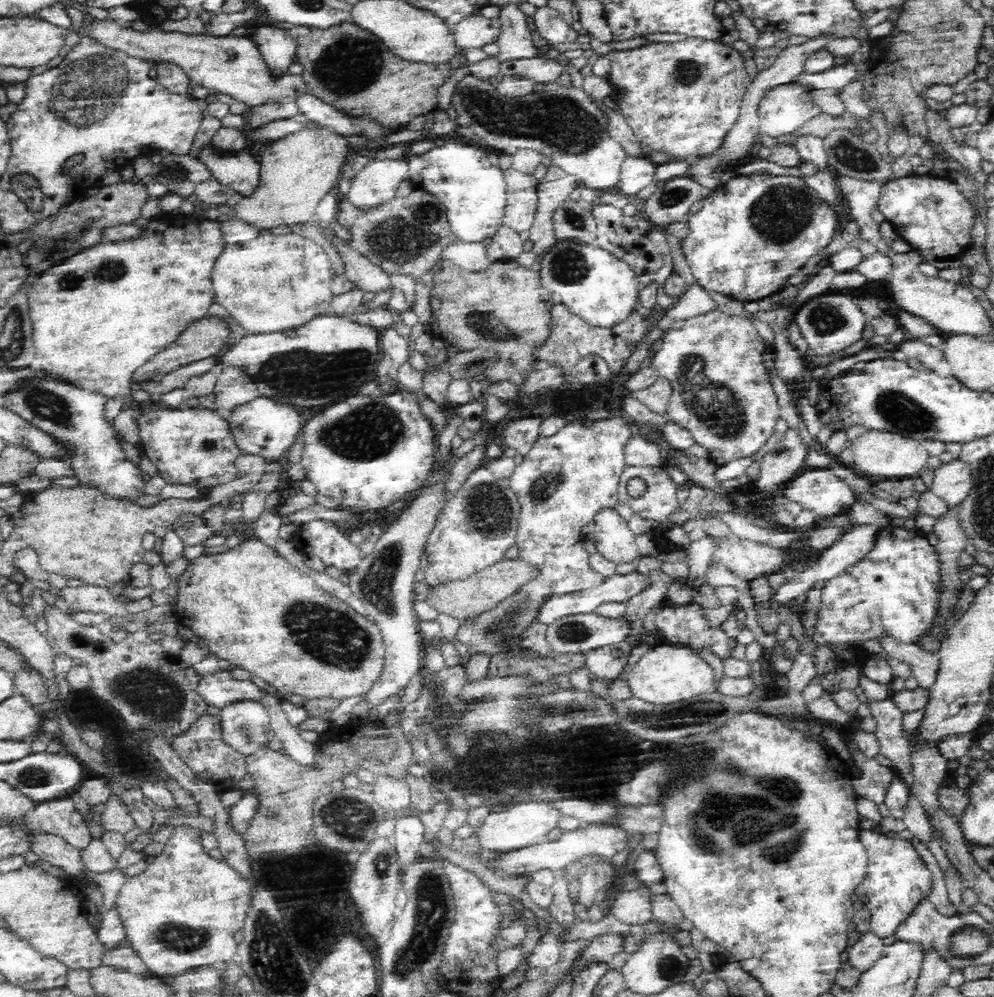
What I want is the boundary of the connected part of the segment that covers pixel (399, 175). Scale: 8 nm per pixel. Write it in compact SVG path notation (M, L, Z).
M406 157L398 160L374 159L352 180L345 197L357 209L367 211L395 198L400 183L408 180Z

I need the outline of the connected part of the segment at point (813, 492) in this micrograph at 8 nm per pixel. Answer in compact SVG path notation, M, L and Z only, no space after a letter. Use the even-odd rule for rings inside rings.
M805 469L781 490L781 494L800 504L803 510L814 512L819 519L847 511L856 501L848 483L836 477L826 480L826 470Z

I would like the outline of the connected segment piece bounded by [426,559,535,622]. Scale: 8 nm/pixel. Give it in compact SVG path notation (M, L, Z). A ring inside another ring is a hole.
M500 559L498 562L466 576L466 578L440 582L430 586L426 602L434 607L440 614L448 614L461 622L480 614L484 610L494 608L502 598L514 594L523 583L535 574L534 567L520 559Z

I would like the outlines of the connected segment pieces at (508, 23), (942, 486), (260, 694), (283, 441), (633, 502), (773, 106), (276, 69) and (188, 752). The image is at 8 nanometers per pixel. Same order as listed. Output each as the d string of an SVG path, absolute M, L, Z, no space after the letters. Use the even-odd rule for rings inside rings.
M508 2L500 7L500 34L496 41L500 49L496 58L500 63L506 60L535 58L538 50L543 50L534 46L528 16L520 10L519 4L520 2Z
M954 459L942 464L935 473L936 476L929 490L947 505L956 506L968 496L973 486L973 475L966 462Z
M228 670L202 676L197 693L212 706L223 709L244 701L256 701L264 704L266 691L258 681L234 679Z
M266 396L236 406L226 418L226 423L234 436L235 446L243 455L255 455L266 461L284 461L303 426L300 414L292 406Z
M632 467L624 468L618 487L619 502L630 505L634 515L642 518L658 520L660 524L666 522L666 516L679 509L676 494L679 485L672 482L666 470L661 467ZM638 478L646 483L646 490L642 496L630 496L628 483Z
M792 81L766 91L757 107L760 132L771 137L790 134L814 118L818 110L807 96L812 89Z
M262 25L251 38L274 77L288 73L297 56L297 42L286 29Z
M219 715L201 716L182 736L174 738L171 747L194 771L194 774L208 784L219 784L218 782L228 780L228 778L240 780L240 778L246 776L246 755L234 750L227 742L224 742Z

